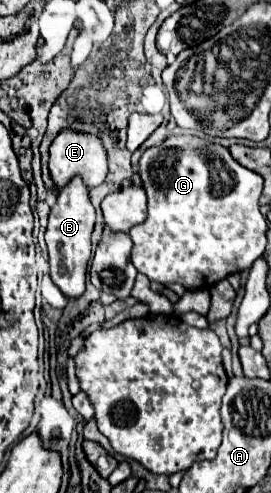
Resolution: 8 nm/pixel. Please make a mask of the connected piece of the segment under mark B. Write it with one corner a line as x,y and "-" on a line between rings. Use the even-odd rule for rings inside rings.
73,177
57,195
57,203
51,207
49,225
45,231
45,241
49,249
49,263
51,263
51,279
53,283
67,295
79,297
85,291
85,271
87,261
91,257
91,233
95,223
95,209
91,205
89,187
81,177
-
59,263
65,263
67,273
59,275

